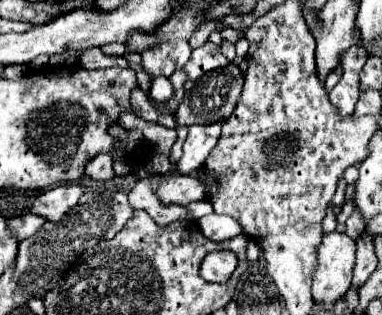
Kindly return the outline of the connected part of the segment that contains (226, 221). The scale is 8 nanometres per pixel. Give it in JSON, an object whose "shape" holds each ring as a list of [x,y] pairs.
{"shape":[[[213,213],[213,215],[207,215],[207,217],[199,219],[197,223],[199,223],[199,229],[203,231],[203,235],[207,239],[211,239],[211,241],[217,241],[217,243],[233,239],[235,235],[243,233],[243,227],[235,219],[231,219],[227,215]]]}

